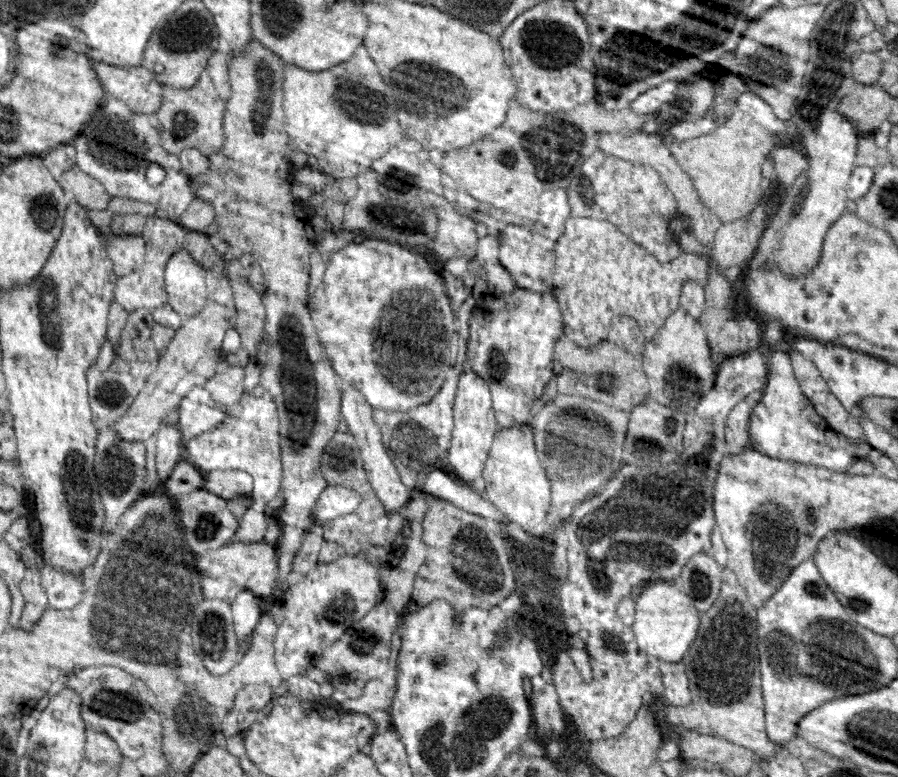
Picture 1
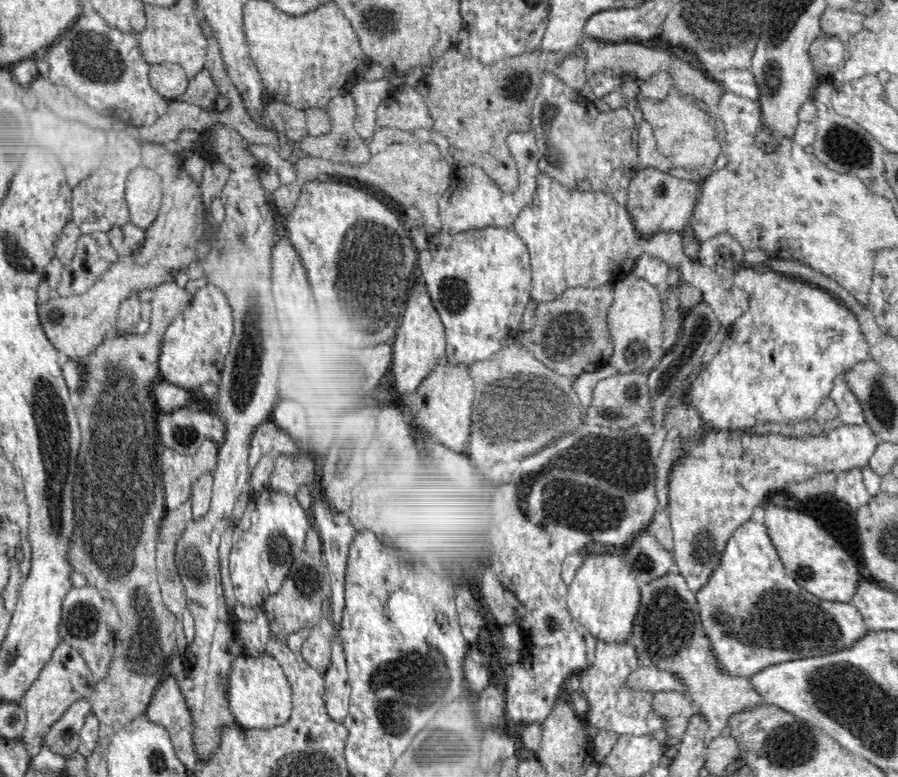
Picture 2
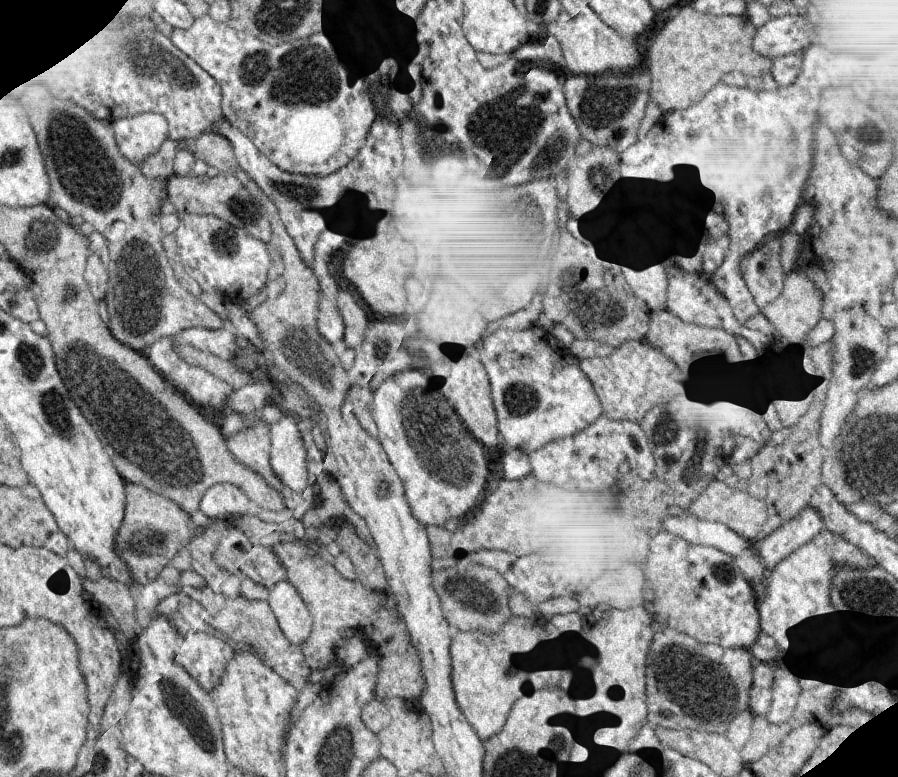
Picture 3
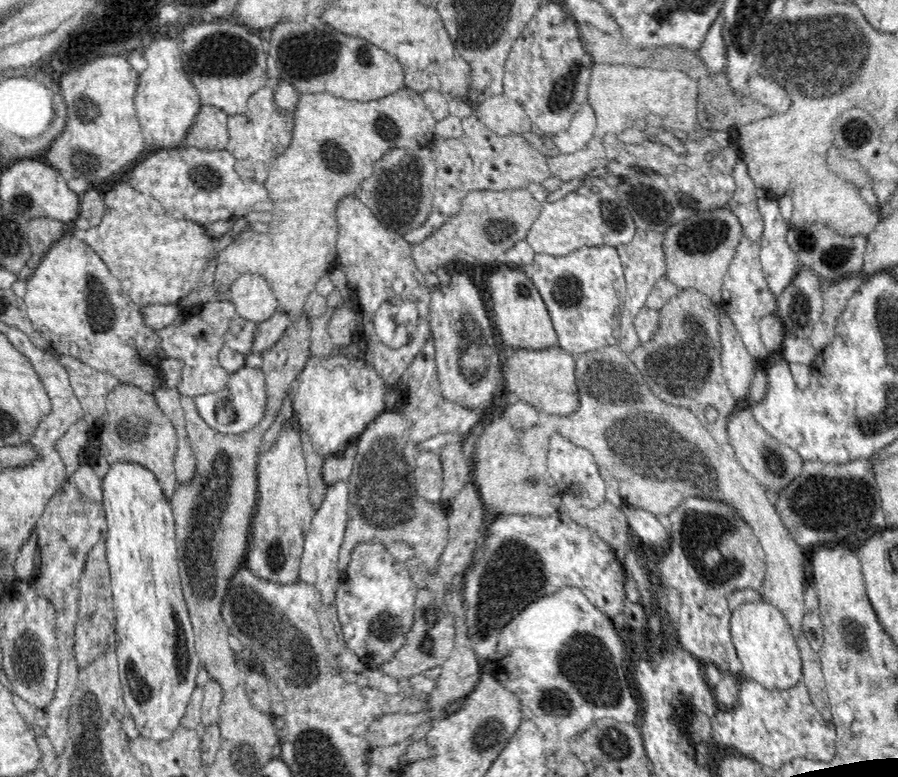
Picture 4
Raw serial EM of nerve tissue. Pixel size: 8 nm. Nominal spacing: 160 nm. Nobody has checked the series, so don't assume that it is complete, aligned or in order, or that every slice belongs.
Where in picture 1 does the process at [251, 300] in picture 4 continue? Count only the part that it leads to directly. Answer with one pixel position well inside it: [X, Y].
[186, 281]

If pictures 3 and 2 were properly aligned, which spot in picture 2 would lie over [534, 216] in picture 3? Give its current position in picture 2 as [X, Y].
[571, 429]

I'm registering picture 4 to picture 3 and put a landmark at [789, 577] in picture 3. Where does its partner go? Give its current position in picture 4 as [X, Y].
[632, 11]

